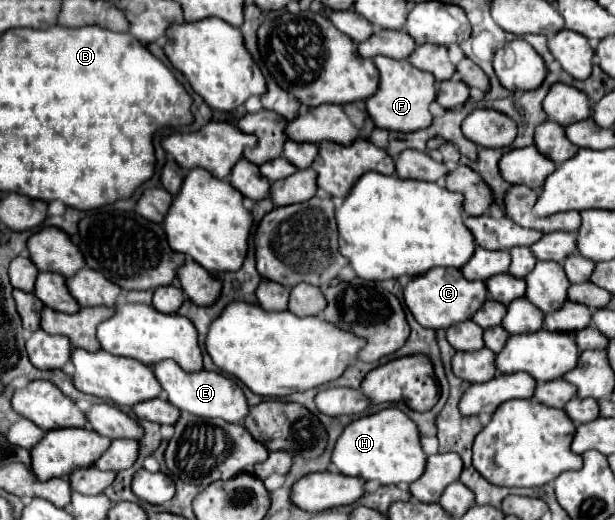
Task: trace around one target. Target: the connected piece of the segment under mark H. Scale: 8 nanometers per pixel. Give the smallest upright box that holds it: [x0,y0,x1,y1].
[330,408,426,484]

